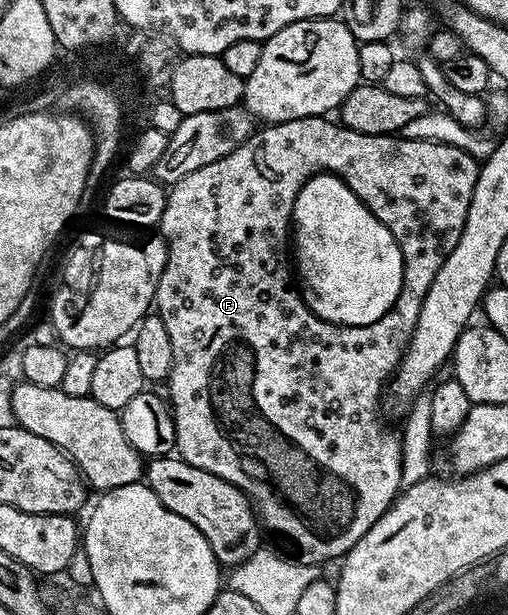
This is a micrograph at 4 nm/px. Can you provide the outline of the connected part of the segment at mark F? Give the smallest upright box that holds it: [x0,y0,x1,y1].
[144,114,472,566]

